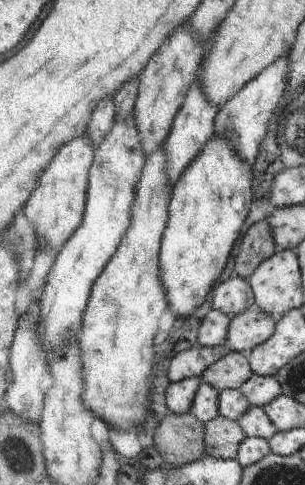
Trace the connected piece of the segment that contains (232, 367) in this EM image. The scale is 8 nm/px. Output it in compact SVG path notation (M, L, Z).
M232 351L220 362L212 365L203 379L222 392L228 389L239 390L253 377L253 374L255 373L249 355Z

